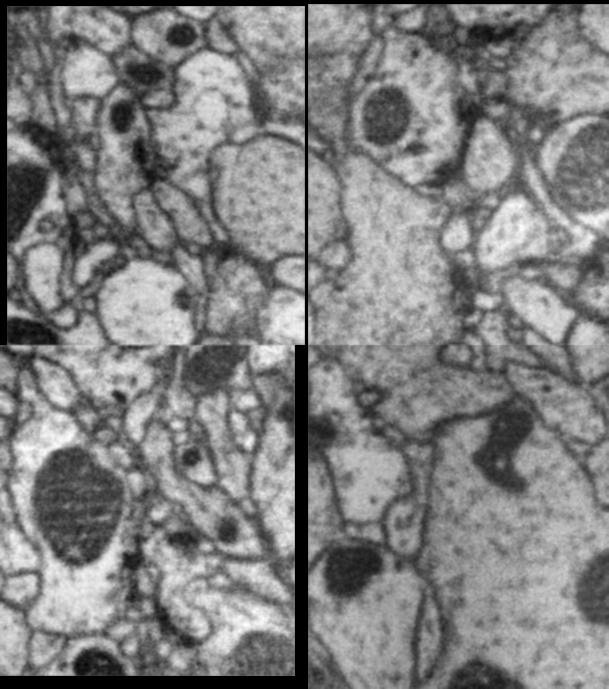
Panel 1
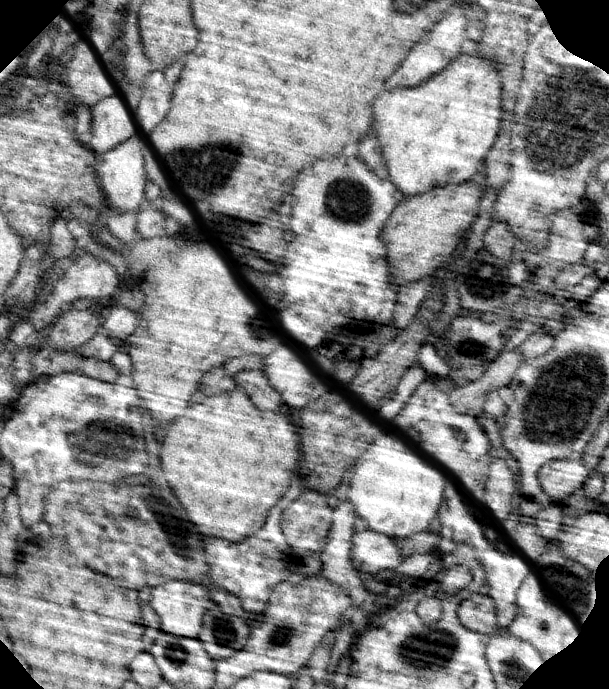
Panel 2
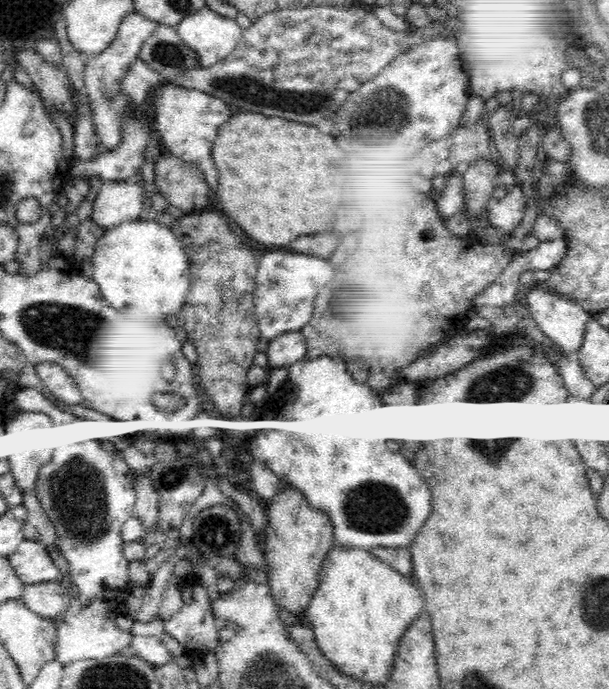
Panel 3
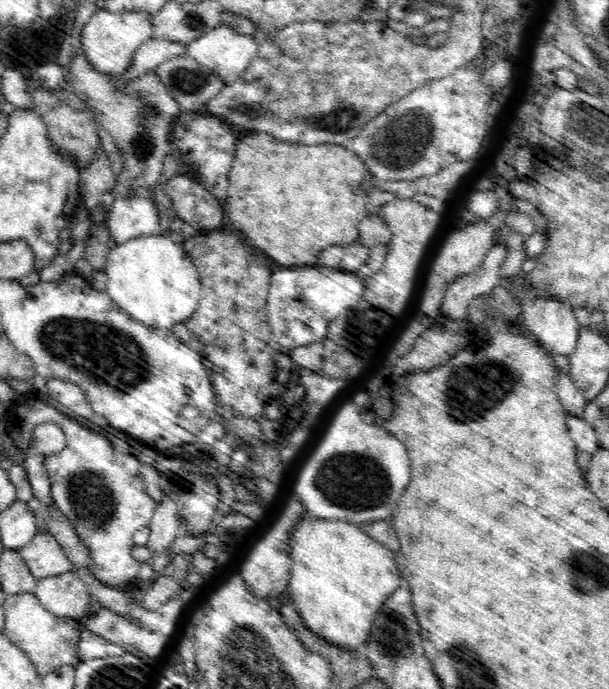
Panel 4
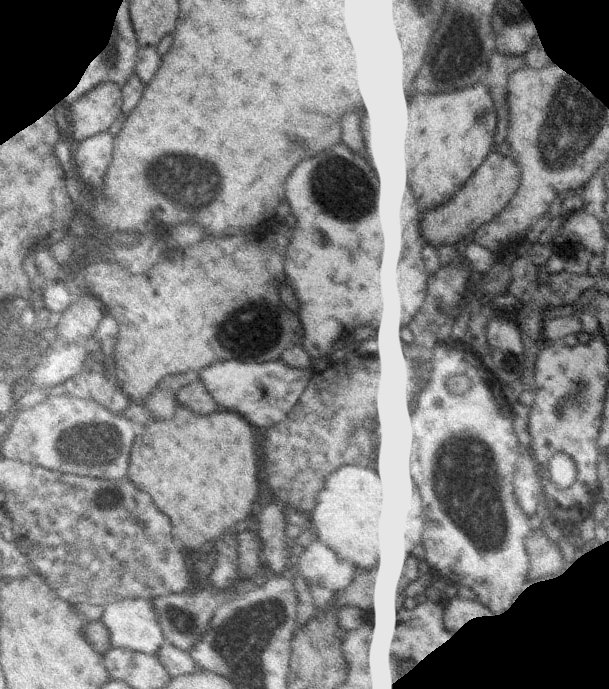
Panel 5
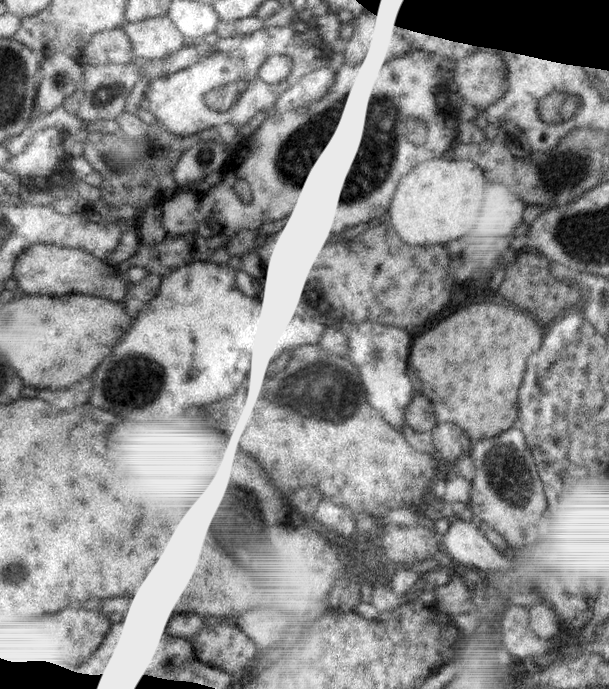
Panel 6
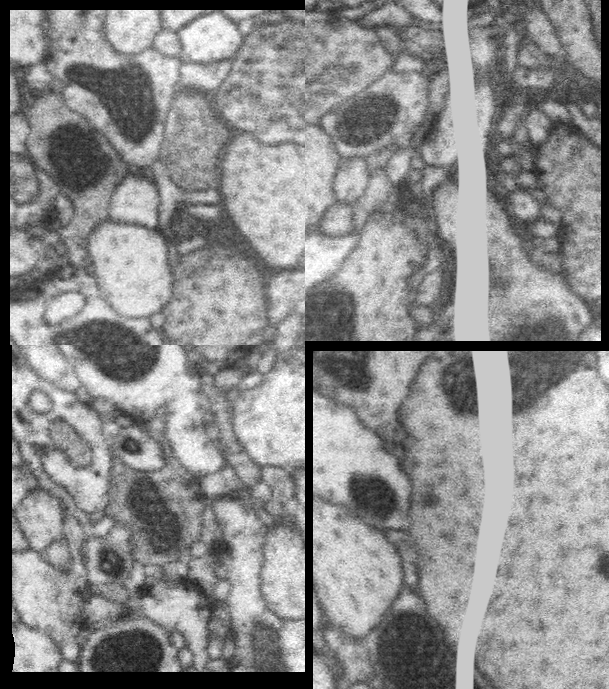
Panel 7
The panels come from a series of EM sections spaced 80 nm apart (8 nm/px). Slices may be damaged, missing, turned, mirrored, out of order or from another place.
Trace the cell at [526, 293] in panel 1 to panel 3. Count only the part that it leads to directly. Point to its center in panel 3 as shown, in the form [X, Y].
[560, 319]

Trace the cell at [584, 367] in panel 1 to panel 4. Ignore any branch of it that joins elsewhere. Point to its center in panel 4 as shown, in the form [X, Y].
[591, 366]

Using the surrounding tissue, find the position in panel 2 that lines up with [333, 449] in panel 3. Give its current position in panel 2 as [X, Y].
[336, 271]

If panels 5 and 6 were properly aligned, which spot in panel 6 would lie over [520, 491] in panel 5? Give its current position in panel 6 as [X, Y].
[313, 92]

